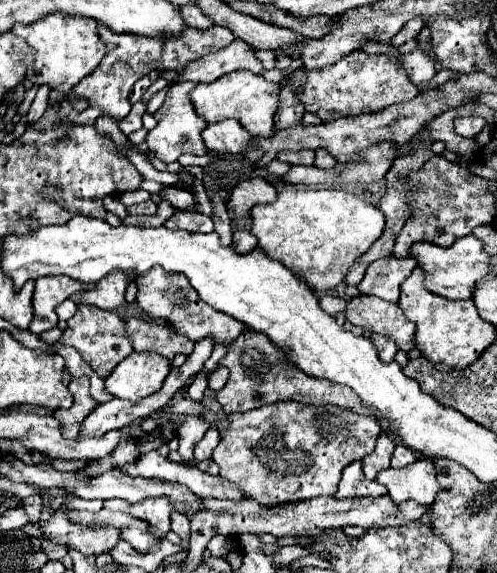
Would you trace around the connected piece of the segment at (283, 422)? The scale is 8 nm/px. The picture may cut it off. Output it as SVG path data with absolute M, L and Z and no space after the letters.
M276 402L264 408L248 410L244 414L230 414L228 428L216 446L212 460L220 466L220 476L228 482L238 484L238 488L252 500L260 504L282 504L298 502L316 496L334 496L340 482L342 470L354 462L362 460L374 450L376 438L382 434L380 424L374 418L354 414L338 406L304 406L300 402Z

